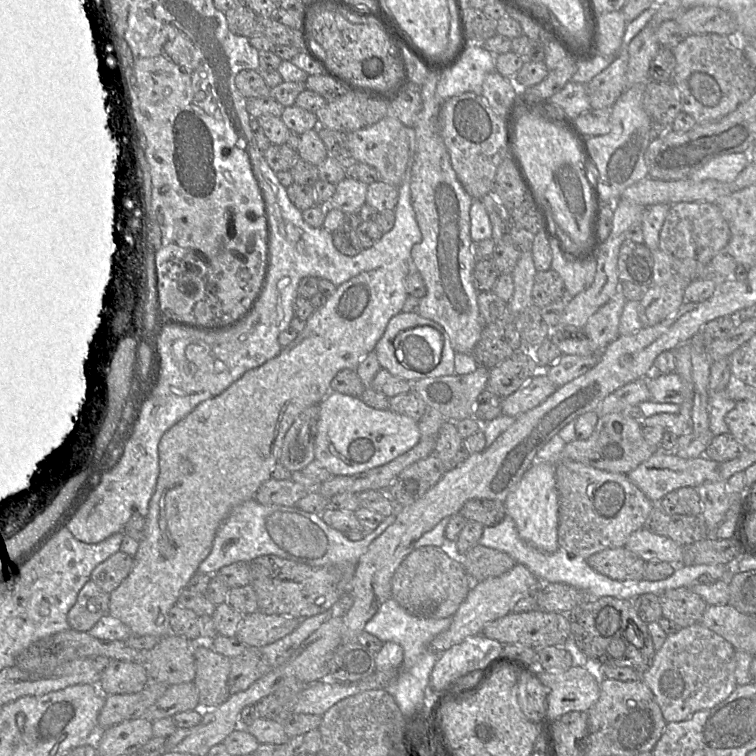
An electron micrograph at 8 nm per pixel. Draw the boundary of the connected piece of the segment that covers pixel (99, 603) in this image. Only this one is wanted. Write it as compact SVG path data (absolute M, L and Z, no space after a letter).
M89 580L81 589L75 605L68 613L71 629L88 632L109 612L110 593Z

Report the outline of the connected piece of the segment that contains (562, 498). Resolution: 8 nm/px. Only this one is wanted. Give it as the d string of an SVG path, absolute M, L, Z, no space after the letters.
M573 460L555 465L558 492L558 544L568 553L588 559L605 549L625 546L629 536L644 527L654 503L628 478Z

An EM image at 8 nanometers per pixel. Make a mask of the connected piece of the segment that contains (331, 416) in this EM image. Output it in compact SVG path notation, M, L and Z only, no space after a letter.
M331 391L319 403L315 459L333 476L354 475L389 463L420 440L418 421L409 416L366 405L360 397Z

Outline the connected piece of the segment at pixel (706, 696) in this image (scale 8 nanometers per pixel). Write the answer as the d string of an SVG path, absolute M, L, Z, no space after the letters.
M701 623L680 628L667 636L656 652L651 668L641 675L667 723L686 720L698 711L715 707L730 696L737 687L735 651L730 642Z

